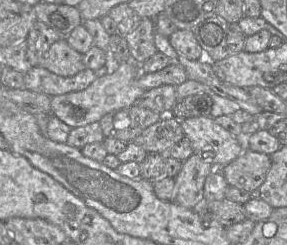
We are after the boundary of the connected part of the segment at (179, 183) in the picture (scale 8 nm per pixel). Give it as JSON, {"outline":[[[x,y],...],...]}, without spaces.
{"outline":[[[214,152],[193,153],[182,163],[181,170],[174,178],[173,201],[187,209],[197,210],[203,202],[203,187],[206,177],[214,171]]]}

